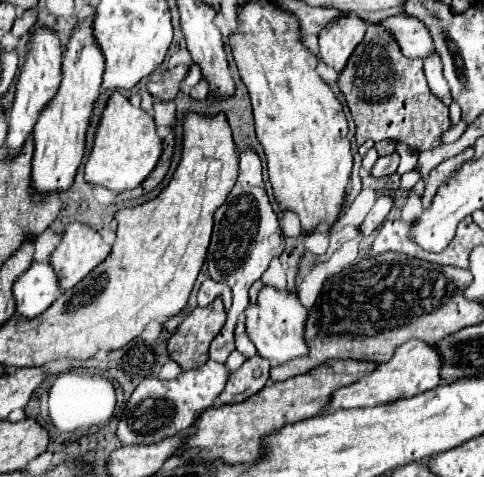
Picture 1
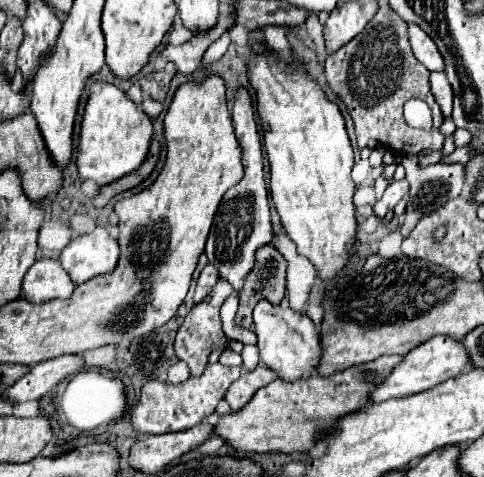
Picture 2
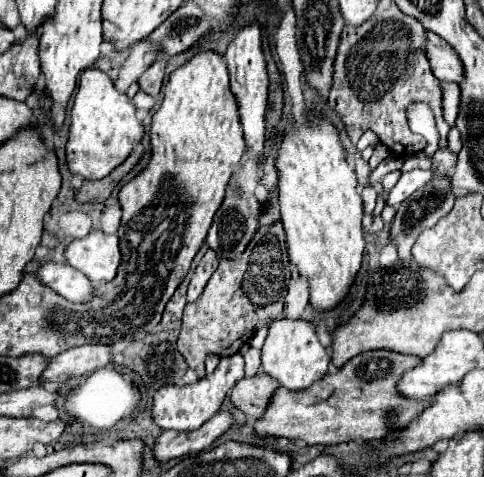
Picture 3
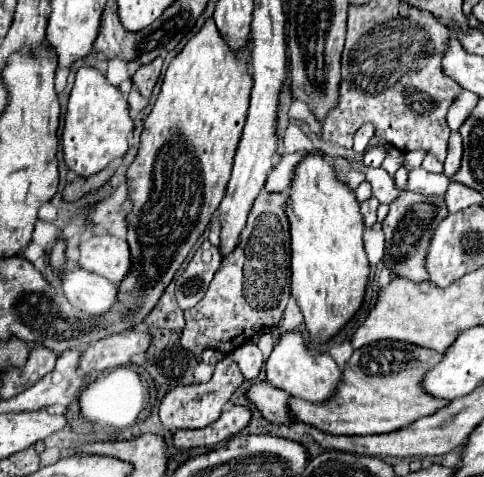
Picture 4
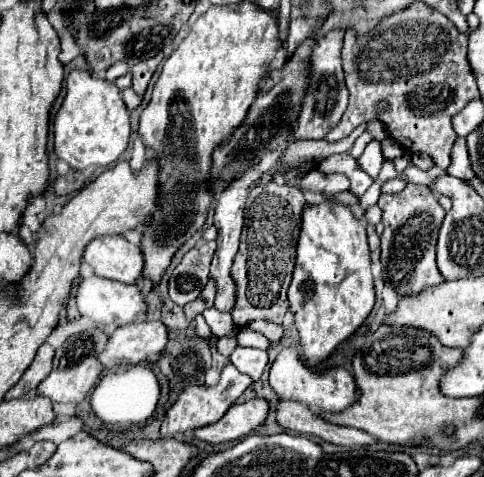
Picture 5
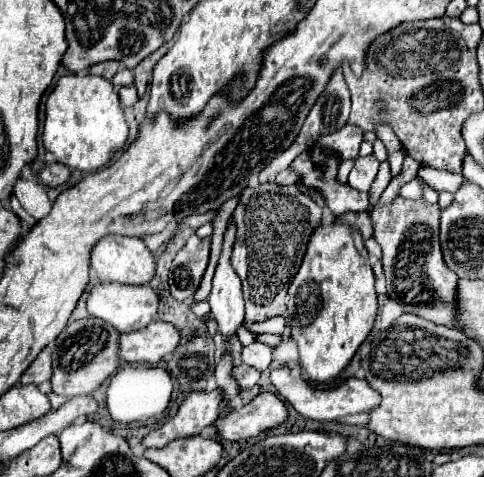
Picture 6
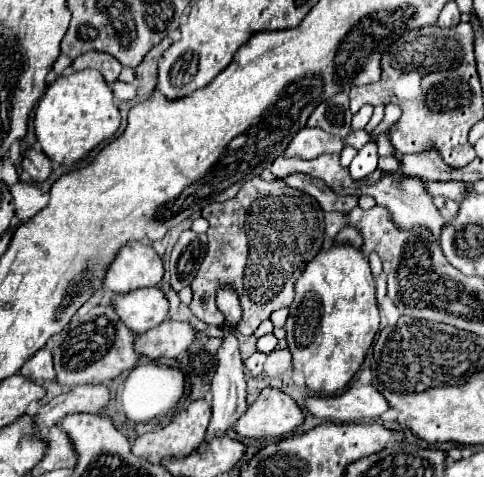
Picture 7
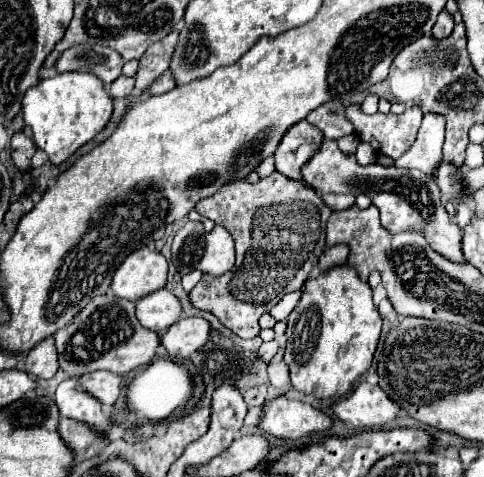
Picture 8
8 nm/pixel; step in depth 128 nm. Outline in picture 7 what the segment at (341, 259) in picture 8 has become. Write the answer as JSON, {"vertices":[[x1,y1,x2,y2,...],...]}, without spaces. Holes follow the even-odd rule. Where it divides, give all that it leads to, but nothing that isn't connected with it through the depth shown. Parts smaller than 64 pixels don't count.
{"vertices":[[344,228,344,230,334,238,334,244,340,244,340,242,360,248,360,246,362,246,362,236,358,236,358,230,356,230,356,228]]}

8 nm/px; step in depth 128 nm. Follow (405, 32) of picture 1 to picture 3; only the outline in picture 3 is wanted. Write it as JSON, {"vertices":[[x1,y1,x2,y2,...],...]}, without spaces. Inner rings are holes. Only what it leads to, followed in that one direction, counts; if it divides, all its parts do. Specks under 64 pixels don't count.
{"vertices":[[428,32,426,54,432,72,440,82,460,84,460,80,464,78,464,64,460,64,460,56,456,56,456,50,452,50,452,46,440,40,440,36,436,36,434,32]]}

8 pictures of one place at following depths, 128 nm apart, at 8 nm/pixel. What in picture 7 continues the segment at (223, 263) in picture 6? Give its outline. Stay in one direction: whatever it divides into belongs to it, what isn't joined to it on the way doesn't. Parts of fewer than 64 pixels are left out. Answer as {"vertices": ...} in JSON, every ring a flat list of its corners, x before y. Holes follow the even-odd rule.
{"vertices":[[228,286,220,288,216,302,218,302,218,308,224,312,228,324,236,324,240,320,240,302,232,288,228,288],[226,332,224,336,224,344,218,350,218,370,214,374,212,380,212,420,206,432,206,440,214,440,220,434,226,434,232,424,246,412,248,404,246,404,246,380,244,380,244,362,240,358,238,352,238,340,232,332]]}

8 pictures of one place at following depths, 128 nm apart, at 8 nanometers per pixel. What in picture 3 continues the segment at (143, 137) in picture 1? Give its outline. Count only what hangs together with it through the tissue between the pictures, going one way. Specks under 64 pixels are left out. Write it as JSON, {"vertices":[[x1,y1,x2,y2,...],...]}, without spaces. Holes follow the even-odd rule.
{"vertices":[[96,68,82,72,70,118,72,122,66,144,68,168,72,174,80,174,86,180,100,180,108,176,118,164,124,162,132,146,138,144,144,134,144,128,136,118,134,104,126,98,126,94,114,88,108,74]]}

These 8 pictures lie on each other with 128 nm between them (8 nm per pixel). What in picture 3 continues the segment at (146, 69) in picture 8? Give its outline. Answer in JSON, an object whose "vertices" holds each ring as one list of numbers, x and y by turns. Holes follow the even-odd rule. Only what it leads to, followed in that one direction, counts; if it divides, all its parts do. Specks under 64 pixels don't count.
{"vertices":[[154,60,152,66,138,78,140,90,144,90,150,96,158,96,164,80,164,68,166,68,166,60]]}

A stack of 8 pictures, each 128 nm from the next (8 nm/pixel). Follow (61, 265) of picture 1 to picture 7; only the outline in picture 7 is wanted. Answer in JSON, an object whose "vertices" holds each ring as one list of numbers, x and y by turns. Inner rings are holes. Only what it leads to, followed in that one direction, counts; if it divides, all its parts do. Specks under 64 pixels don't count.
{"vertices":[[130,242,110,264,104,286,118,294,128,294,136,288,156,286,162,276,164,266,156,250,150,244]]}

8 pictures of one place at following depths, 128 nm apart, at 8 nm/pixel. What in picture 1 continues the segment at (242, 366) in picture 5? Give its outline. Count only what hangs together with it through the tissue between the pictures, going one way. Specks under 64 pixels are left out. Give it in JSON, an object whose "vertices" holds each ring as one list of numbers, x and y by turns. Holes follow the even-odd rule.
{"vertices":[[238,336,238,338,236,338,236,348,238,348,238,352,242,352,246,358,256,356,256,346,252,344,252,340,250,340,248,336]]}

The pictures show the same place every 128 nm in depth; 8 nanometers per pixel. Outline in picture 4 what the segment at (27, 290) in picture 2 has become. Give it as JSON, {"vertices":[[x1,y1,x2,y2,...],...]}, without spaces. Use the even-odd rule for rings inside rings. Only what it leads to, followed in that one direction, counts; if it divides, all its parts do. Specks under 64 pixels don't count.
{"vertices":[[78,268,64,272,60,278,68,302,90,316,102,316,104,312,110,312,114,304,118,304,118,286,104,276]]}

